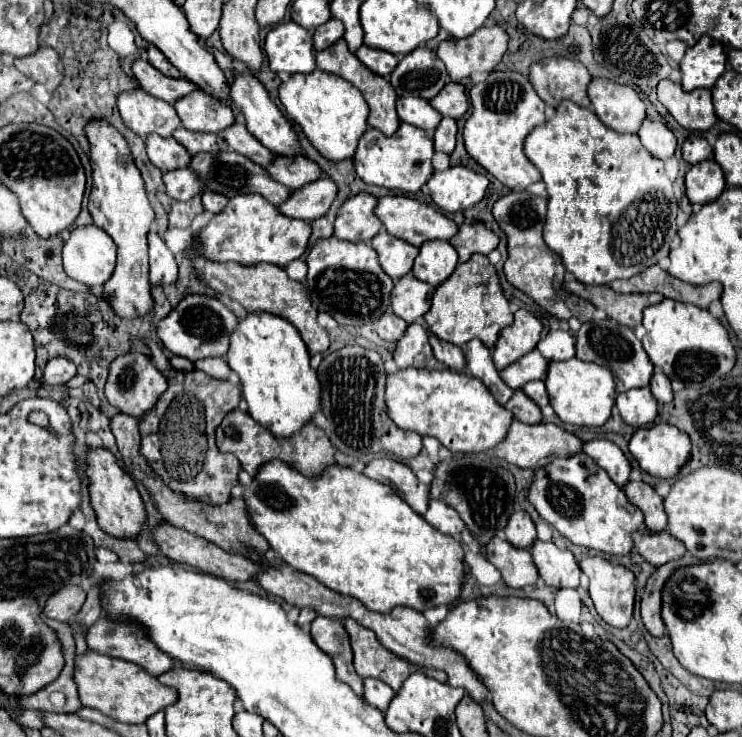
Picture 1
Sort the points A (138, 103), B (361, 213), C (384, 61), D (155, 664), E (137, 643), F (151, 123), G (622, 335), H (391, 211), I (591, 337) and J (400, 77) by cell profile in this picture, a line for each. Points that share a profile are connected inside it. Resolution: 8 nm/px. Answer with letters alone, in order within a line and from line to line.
A F
B
C
D E
G I
H
J

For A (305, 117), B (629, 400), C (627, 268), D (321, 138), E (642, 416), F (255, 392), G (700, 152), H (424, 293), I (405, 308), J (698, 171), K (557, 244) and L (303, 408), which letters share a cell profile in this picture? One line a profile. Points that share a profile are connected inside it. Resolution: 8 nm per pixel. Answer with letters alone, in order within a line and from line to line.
A D
B E
C K
F L
G
H I
J

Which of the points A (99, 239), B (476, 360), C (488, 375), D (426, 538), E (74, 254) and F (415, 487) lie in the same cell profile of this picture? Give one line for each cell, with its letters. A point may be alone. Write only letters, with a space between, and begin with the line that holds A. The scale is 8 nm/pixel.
A E
B C
D
F

